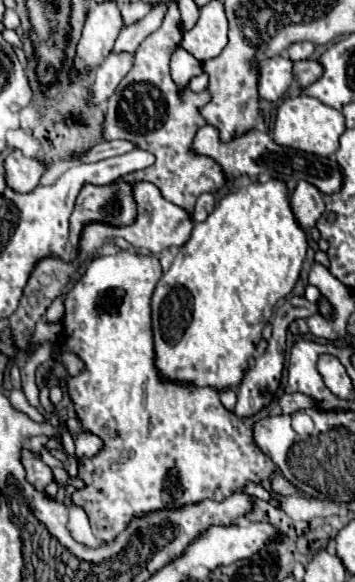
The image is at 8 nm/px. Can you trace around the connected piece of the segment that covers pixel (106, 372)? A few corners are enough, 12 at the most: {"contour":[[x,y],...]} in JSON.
{"contour":[[156,255],[96,257],[62,347],[104,441],[72,501],[132,517],[224,501],[274,463],[214,387],[154,363]]}

